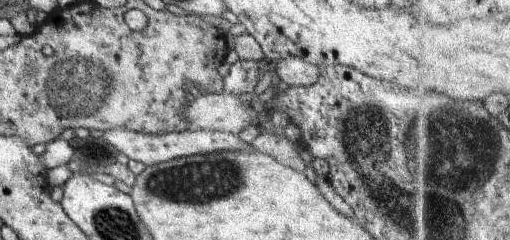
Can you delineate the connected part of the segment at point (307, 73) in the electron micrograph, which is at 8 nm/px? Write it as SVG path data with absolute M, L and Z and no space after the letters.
M288 56L286 59L278 61L274 75L276 80L282 80L289 86L310 86L318 81L320 70L317 65Z

